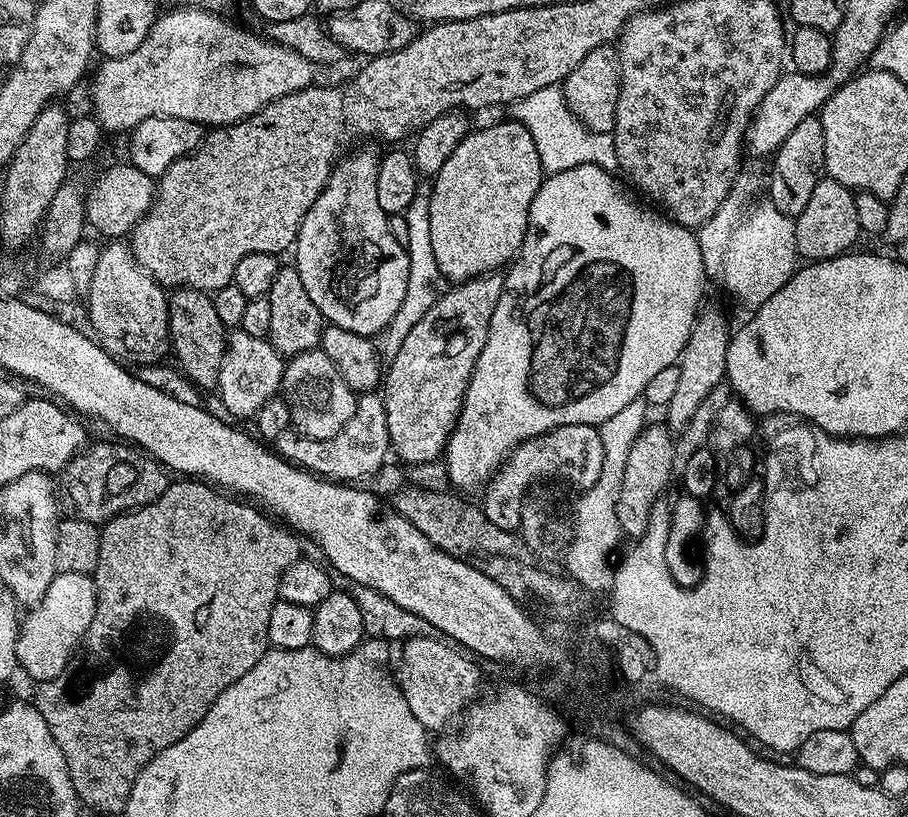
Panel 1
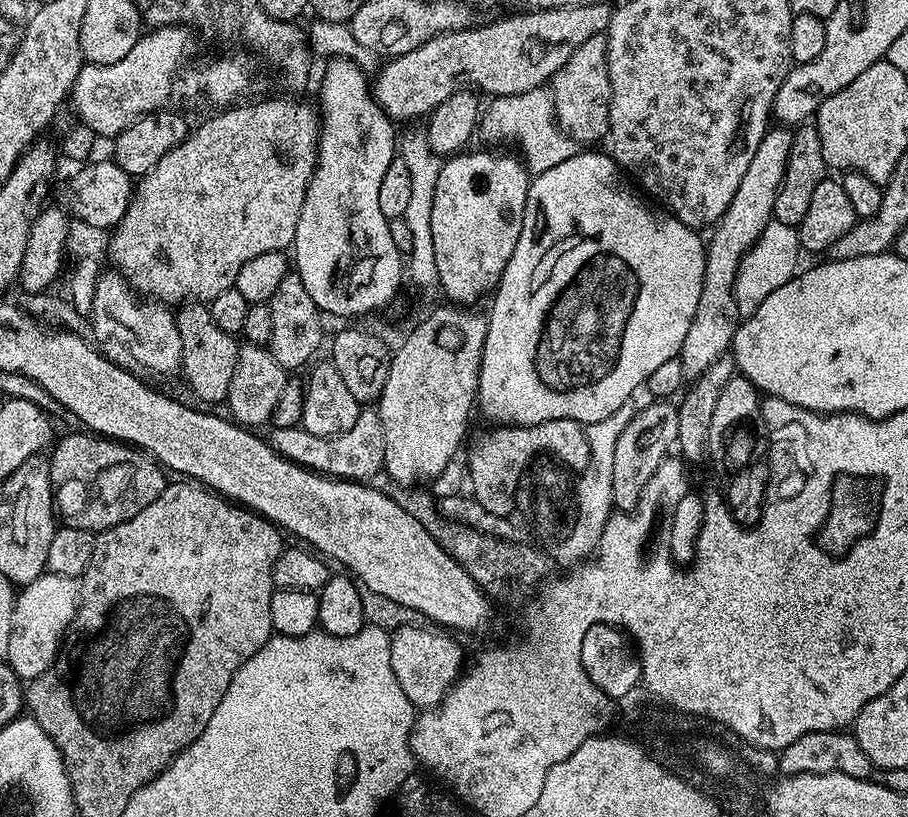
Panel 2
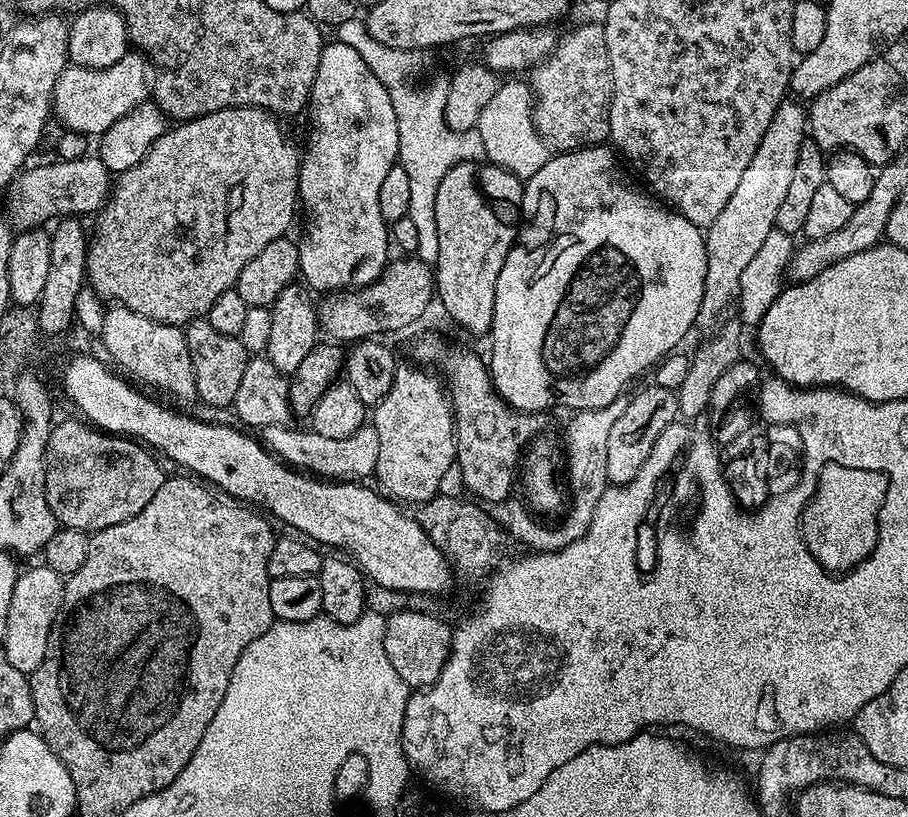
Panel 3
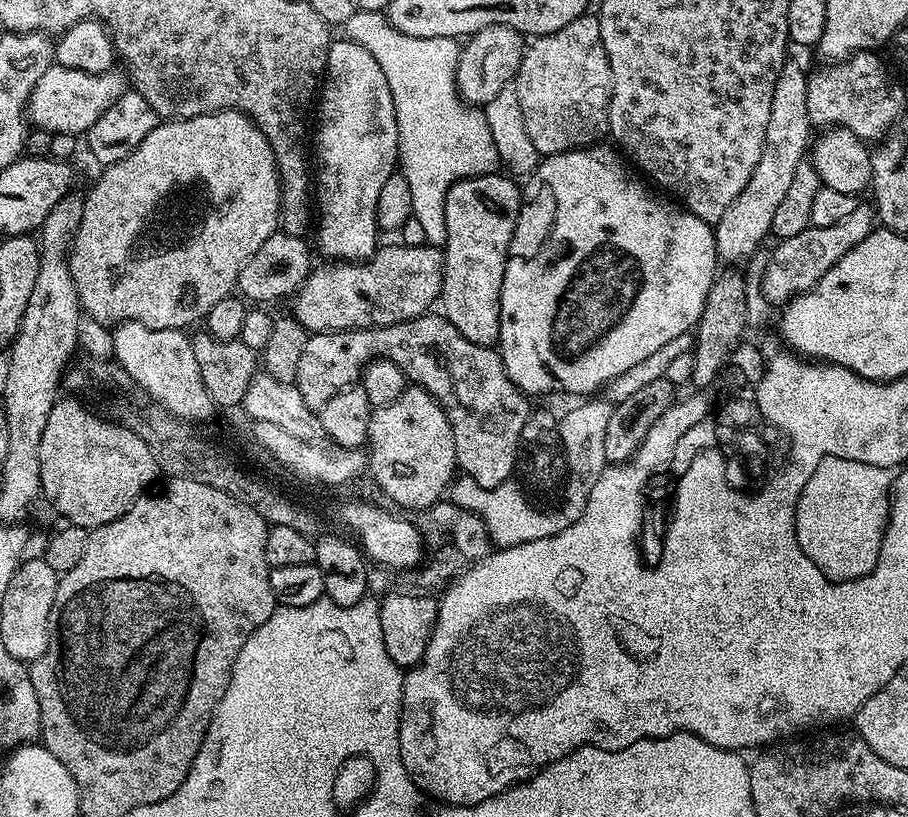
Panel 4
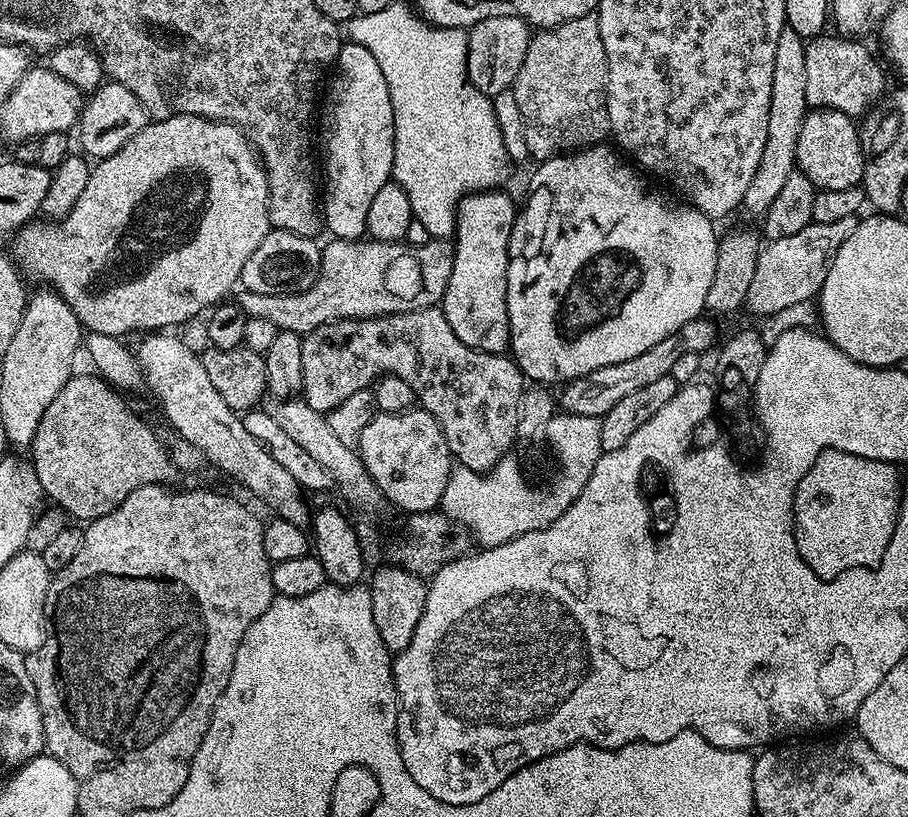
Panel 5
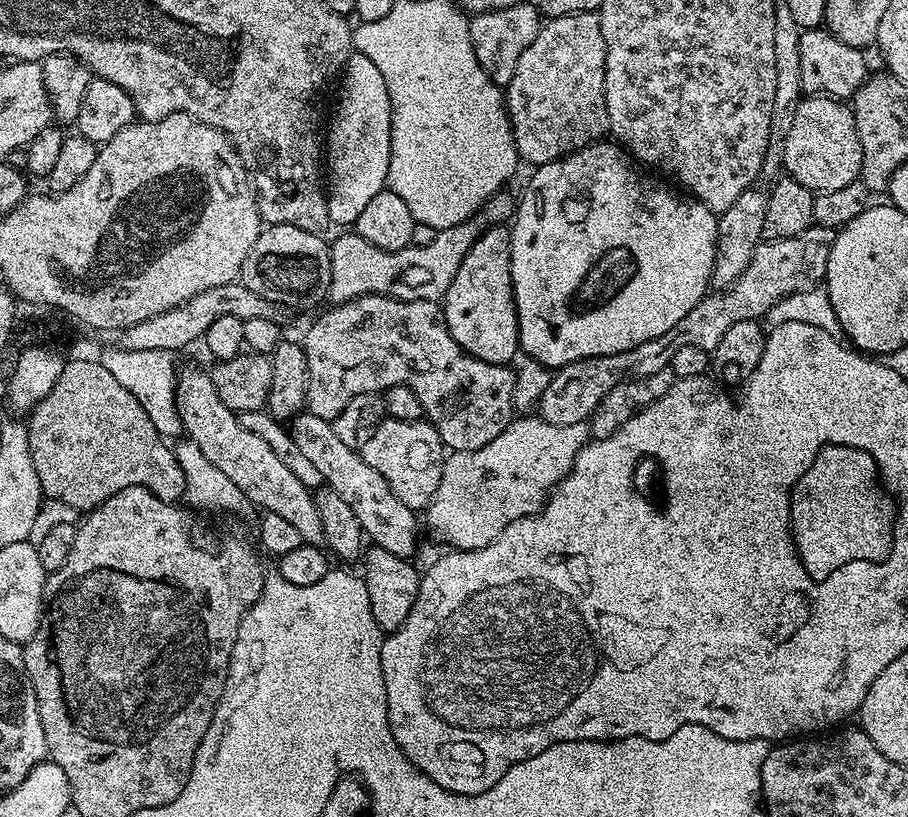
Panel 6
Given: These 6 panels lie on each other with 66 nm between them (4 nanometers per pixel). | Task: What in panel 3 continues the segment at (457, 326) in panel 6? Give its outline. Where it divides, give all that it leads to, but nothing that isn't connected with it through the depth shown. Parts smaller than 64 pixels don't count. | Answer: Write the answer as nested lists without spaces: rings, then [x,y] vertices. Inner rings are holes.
[[[456,164],[438,186],[438,198],[434,198],[434,219],[438,221],[434,292],[449,318],[476,336],[487,337],[492,331],[494,290],[506,254],[516,242],[523,207],[524,184],[497,164]]]

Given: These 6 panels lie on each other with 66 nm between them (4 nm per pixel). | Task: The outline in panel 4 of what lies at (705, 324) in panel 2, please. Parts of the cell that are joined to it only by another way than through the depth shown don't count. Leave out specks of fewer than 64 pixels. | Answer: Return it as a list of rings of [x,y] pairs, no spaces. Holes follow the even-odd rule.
[[[785,60],[778,74],[769,121],[766,122],[766,140],[762,146],[761,157],[758,158],[758,165],[754,168],[746,189],[726,208],[726,213],[714,225],[717,257],[723,263],[744,259],[759,246],[764,236],[771,233],[774,213],[786,195],[786,189],[790,187],[794,170],[798,170],[798,166],[805,163],[806,153],[814,136],[814,125],[806,110],[809,73],[803,72],[794,60]]]

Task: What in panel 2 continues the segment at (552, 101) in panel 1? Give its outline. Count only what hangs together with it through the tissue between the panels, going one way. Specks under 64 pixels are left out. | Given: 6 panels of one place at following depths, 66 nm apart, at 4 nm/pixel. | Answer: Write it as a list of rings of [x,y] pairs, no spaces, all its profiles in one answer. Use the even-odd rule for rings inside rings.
[[[547,87],[526,90],[522,94],[498,96],[491,101],[492,105],[483,109],[478,125],[479,139],[484,139],[488,146],[500,146],[503,140],[513,140],[520,144],[518,149],[525,168],[532,176],[566,162],[566,158],[575,156],[578,145],[560,129],[556,122],[556,106],[552,103],[552,94]]]

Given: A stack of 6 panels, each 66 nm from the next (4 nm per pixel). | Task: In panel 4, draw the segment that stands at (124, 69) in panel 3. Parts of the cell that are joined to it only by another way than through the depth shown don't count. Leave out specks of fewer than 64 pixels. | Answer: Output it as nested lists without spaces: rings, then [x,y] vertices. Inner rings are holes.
[[[53,63],[51,68],[38,78],[28,99],[26,116],[33,125],[45,128],[48,134],[71,132],[86,134],[103,112],[126,91],[126,76],[123,71],[113,70],[102,74],[86,74],[82,70],[70,70]]]

